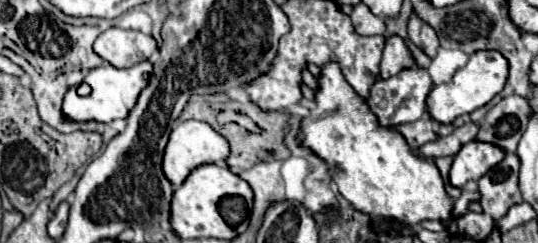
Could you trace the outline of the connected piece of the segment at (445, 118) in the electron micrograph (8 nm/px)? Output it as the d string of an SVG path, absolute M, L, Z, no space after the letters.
M491 49L491 51L473 53L469 63L465 67L461 67L449 83L441 83L431 89L431 93L427 97L427 107L429 107L431 117L439 123L453 123L455 117L483 107L505 87L507 75L509 75L509 63L499 51Z

